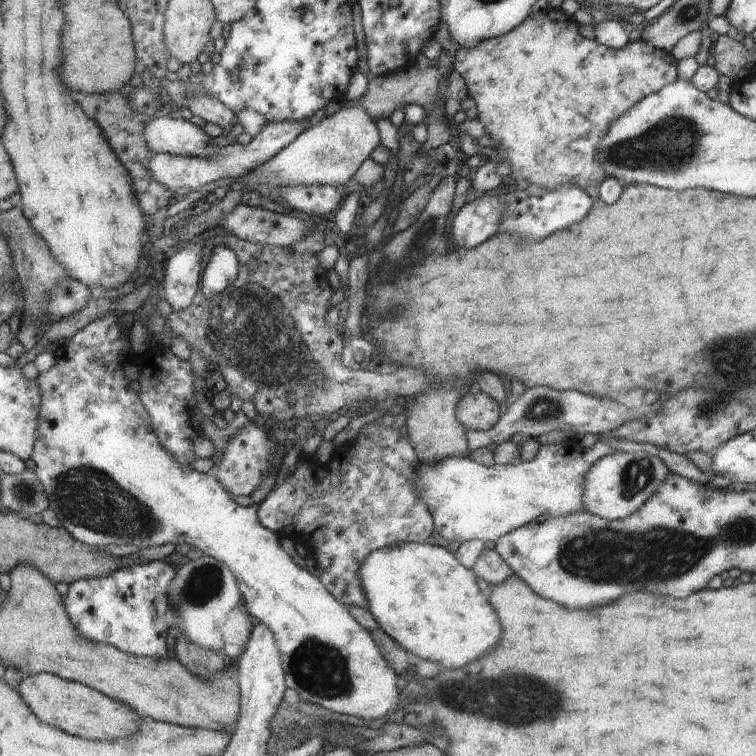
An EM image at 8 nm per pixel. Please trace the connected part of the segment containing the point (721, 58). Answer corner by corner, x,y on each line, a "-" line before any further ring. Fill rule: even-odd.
732,34
720,35
714,46
715,69
728,78
735,79
736,74
750,62
751,56
752,50
746,49

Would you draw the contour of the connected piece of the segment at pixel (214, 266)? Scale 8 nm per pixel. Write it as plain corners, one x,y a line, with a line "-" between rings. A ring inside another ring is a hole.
217,245
210,249
210,259
202,274
202,292
206,298
212,298
225,291
241,271
241,264
230,248

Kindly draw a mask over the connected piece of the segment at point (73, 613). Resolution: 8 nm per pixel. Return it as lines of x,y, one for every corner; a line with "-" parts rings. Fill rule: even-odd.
165,561
138,563
114,569
109,575
80,579
69,584
69,590
64,597
64,607
73,621
73,625
81,637
115,646
125,653
139,657
163,657
166,652
166,612
168,612
168,598
164,594
164,586
168,586
174,578
175,572

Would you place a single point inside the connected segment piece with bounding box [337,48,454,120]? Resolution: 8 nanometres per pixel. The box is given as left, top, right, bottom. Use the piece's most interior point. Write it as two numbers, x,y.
386,93

